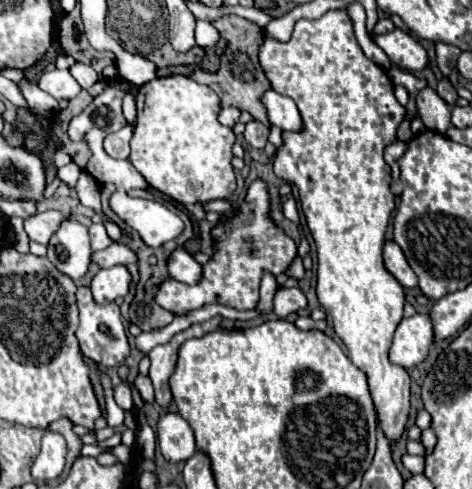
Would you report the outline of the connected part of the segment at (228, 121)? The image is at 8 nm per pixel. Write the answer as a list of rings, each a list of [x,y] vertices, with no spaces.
[[[230,106],[230,108],[224,108],[222,112],[220,112],[220,122],[224,124],[224,126],[234,126],[236,122],[238,122],[238,118],[240,118],[240,108],[234,108],[234,106]]]

